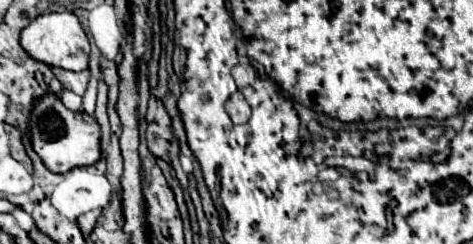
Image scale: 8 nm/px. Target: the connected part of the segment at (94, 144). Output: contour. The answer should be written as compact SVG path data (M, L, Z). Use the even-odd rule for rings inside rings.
M46 93L34 99L34 107L28 117L30 125L30 143L32 149L40 155L42 163L52 173L66 173L74 167L94 165L100 159L100 125L88 113L74 113L66 109L62 99L56 93Z

